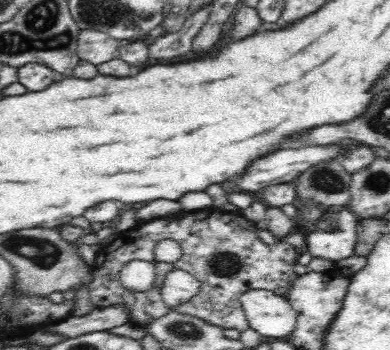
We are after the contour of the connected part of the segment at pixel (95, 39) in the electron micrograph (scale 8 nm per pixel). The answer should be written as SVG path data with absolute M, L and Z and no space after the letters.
M81 30L76 54L80 60L99 65L99 63L120 58L119 43L119 40L109 36L106 32Z

